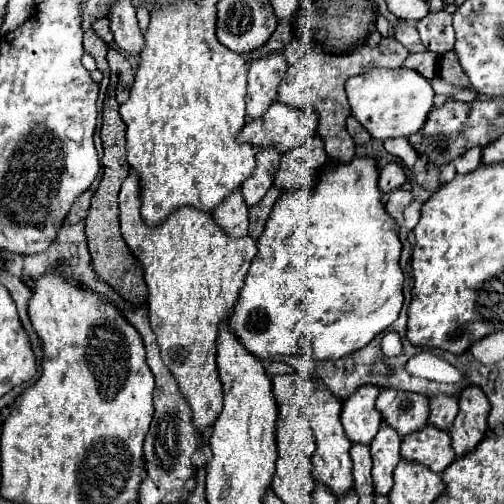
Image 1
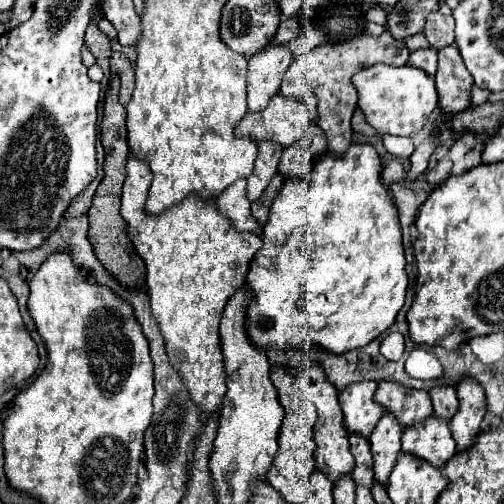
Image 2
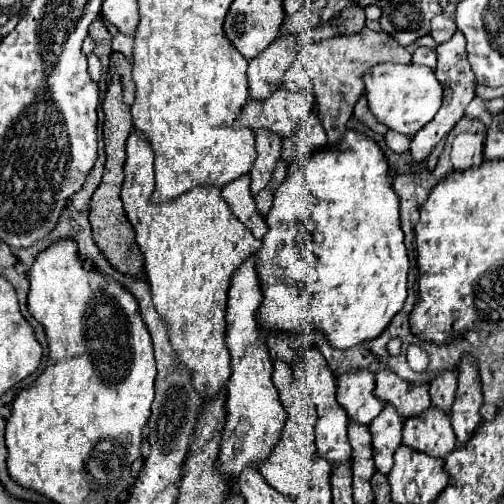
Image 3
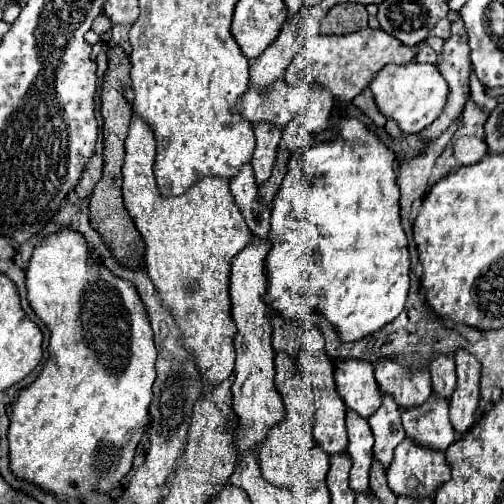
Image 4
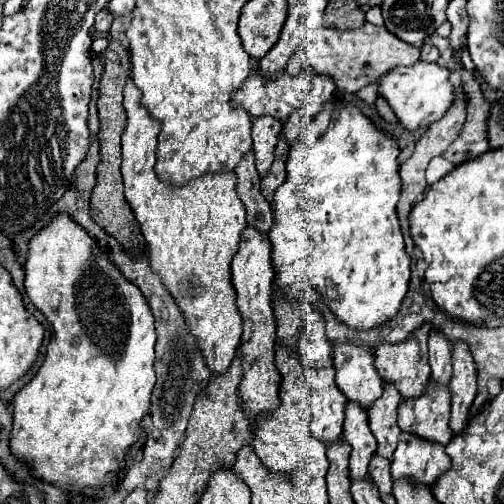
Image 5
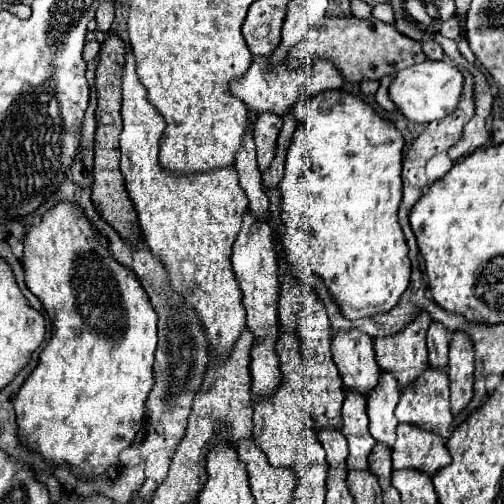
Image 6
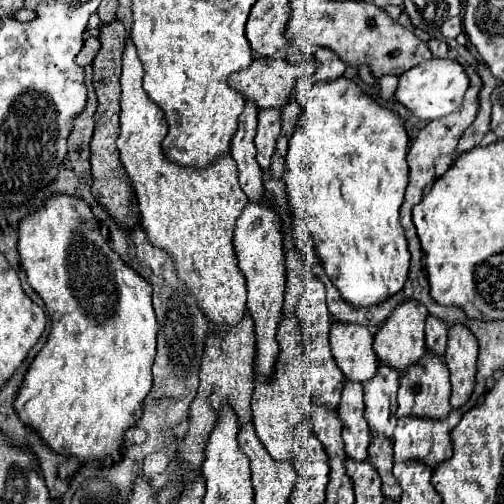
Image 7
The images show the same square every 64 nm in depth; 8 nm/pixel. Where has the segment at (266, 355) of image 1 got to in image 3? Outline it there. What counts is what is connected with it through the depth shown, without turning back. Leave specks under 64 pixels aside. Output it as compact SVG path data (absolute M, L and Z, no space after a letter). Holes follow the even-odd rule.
M348 130L344 140L336 148L326 146L326 148L314 152L310 158L310 164L306 168L302 168L298 164L290 166L286 180L274 192L274 204L266 216L268 232L262 238L264 246L256 252L256 274L258 274L258 280L262 284L262 304L256 312L258 328L266 336L272 332L280 332L280 334L288 332L288 334L300 334L300 336L304 336L308 332L322 332L326 336L326 340L330 342L330 346L336 350L346 350L346 348L352 348L356 344L362 344L366 340L374 340L376 336L380 336L388 328L390 320L400 312L400 308L406 300L408 256L406 256L406 246L404 246L404 232L400 228L398 206L400 206L400 200L398 200L390 180L388 180L388 162L384 160L380 146L360 132Z

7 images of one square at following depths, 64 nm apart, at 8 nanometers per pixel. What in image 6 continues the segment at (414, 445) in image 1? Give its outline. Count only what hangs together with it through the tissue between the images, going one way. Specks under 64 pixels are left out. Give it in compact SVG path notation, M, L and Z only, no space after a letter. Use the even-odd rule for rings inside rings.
M428 368L416 382L402 388L400 402L396 406L396 418L400 424L418 426L420 430L428 430L428 432L438 434L444 440L448 440L448 434L452 432L454 416L450 412L450 386L448 386L446 372L436 370L436 368Z

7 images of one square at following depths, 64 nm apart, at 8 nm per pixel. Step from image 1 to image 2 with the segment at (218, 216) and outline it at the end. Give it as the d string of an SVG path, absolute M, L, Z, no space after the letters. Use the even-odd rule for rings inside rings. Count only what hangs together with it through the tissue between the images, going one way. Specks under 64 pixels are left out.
M238 180L232 184L232 188L222 192L216 198L216 208L222 212L222 216L228 216L228 220L232 220L232 226L238 232L254 232L258 236L262 234L258 222L250 214L250 202L246 198L246 180Z

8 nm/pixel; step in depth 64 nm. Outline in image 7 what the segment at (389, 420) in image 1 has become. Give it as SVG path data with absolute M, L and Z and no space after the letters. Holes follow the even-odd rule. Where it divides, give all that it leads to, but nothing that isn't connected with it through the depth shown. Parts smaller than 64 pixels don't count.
M408 300L402 306L398 306L392 312L392 316L384 322L384 326L374 334L374 352L378 360L386 366L392 366L400 374L404 374L406 368L418 364L418 360L426 354L426 342L424 342L426 316L428 316L428 310L414 300Z

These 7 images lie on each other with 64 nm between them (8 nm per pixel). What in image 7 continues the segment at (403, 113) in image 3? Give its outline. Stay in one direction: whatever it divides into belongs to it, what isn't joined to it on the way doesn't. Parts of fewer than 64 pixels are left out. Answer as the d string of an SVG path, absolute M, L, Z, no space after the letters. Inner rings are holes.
M432 58L400 74L394 98L402 106L406 106L414 116L418 116L424 122L430 122L430 120L452 114L462 104L466 90L468 90L468 76L458 62L444 60L444 58Z

